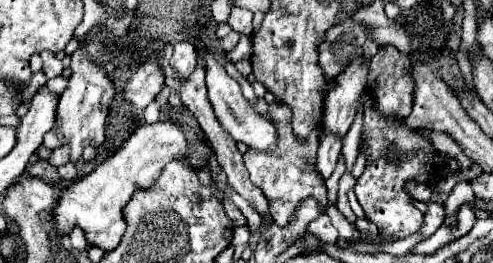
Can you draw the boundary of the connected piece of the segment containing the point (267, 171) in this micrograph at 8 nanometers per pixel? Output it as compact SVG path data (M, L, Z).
M273 102L269 106L267 118L271 120L271 124L275 124L275 130L279 132L279 148L275 148L275 152L255 152L253 148L249 148L243 154L243 162L251 174L251 182L257 188L261 188L263 194L267 196L271 218L275 220L275 224L287 226L289 216L295 210L295 206L309 196L313 196L319 202L321 210L325 212L327 190L325 190L323 178L315 170L315 158L317 158L321 130L315 130L315 132L311 132L311 136L299 140L291 128L291 108L287 108L287 104L279 104L279 102Z

